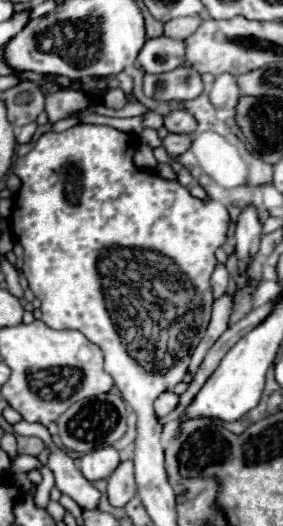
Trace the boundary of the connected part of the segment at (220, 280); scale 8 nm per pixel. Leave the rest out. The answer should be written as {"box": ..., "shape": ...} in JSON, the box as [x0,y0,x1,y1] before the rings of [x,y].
{"box":[212,265,228,299],"shape":[[[216,265],[214,273],[212,273],[212,291],[214,291],[214,299],[222,297],[226,293],[226,287],[228,287],[228,271],[224,265]]]}

